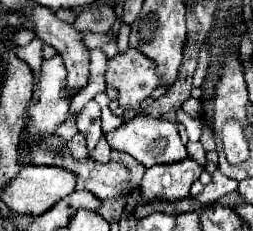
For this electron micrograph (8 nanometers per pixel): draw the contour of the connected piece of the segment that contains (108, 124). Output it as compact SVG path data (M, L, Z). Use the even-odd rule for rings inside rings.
M101 93L96 95L95 100L97 100L97 102L99 102L99 106L101 106L101 122L103 132L107 133L115 130L115 128L119 128L119 126L123 124L123 119L111 114L111 110L109 108L110 99L107 94ZM99 98L105 98L105 100L99 100Z

